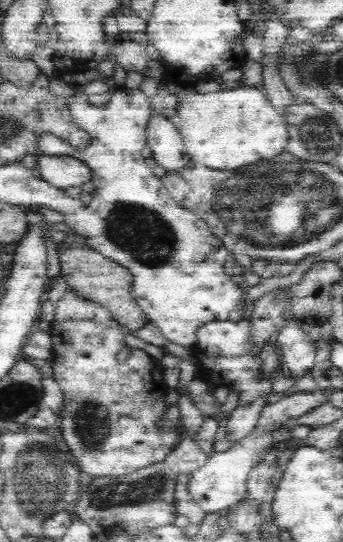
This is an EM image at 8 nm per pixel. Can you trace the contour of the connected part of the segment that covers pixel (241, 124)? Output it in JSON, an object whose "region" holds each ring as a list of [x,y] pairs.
{"region":[[[236,88],[236,90],[222,90],[210,94],[188,94],[180,98],[180,108],[172,118],[172,124],[182,134],[184,150],[192,166],[206,166],[222,172],[238,170],[258,160],[270,160],[282,154],[290,140],[286,120],[268,104],[268,98],[264,96],[262,88]]]}

